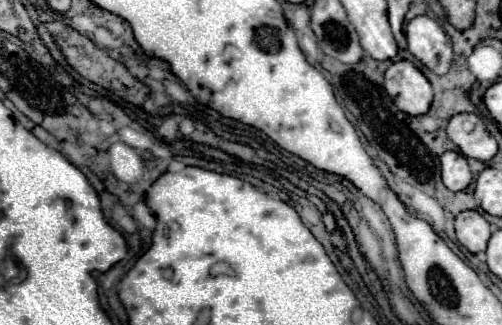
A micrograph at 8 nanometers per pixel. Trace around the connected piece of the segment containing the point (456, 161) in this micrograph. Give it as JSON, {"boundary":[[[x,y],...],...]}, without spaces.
{"boundary":[[[446,151],[440,157],[440,163],[442,163],[442,181],[450,191],[462,191],[472,183],[472,173],[462,153]]]}

